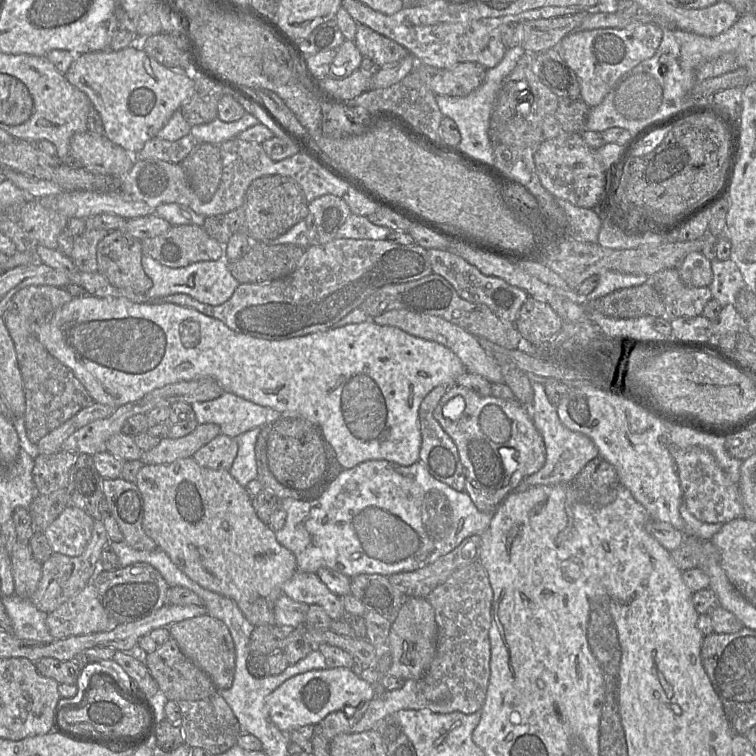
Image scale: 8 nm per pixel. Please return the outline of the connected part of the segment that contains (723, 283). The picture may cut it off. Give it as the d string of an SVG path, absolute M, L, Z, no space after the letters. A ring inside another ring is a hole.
M731 259L711 261L713 280L709 288L712 297L717 300L722 307L734 304L737 293L745 287L745 281L738 266Z

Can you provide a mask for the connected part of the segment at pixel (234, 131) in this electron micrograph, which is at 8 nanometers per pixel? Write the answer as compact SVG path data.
M245 113L239 120L234 122L223 122L219 118L215 118L209 123L191 126L190 134L198 143L220 145L236 138L239 133L258 123L260 122L256 117Z

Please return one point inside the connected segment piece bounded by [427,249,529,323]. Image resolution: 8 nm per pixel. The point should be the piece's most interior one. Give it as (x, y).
(505, 300)

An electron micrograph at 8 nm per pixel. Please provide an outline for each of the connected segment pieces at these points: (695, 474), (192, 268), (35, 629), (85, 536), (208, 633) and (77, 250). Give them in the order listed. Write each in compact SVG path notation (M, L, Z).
M693 446L668 447L677 467L683 503L689 513L705 523L725 524L744 515L739 483L733 483L706 449Z
M225 246L218 260L196 262L183 268L161 265L149 255L142 255L141 262L144 272L153 282L152 287L145 293L150 299L160 299L172 294L186 294L201 303L218 306L229 300L240 284L229 271Z
M15 594L3 596L2 603L12 622L12 634L16 638L41 643L54 641L46 625L48 613L38 610L30 600Z
M67 506L45 529L52 551L78 557L86 549L92 535L94 519L80 508Z
M205 614L176 622L169 626L169 632L181 652L210 677L218 690L229 689L232 686L236 652L230 631L224 622Z
M86 229L84 233L75 237L70 258L82 272L96 272L97 245L108 234L104 229Z

